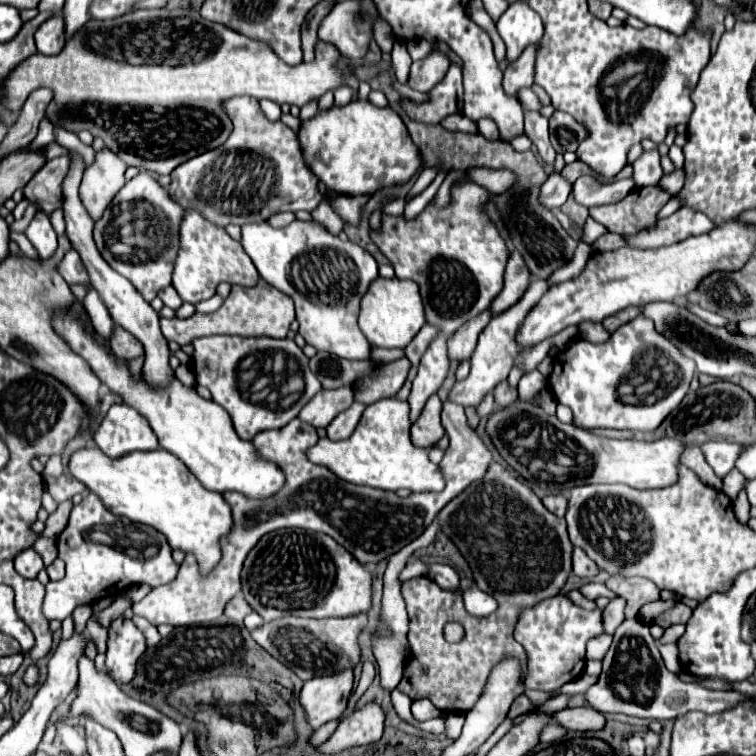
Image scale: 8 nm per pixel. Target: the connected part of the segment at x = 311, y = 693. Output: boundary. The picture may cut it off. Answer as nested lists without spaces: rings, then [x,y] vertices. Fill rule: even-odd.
[[[340,672],[338,676],[314,678],[304,684],[298,700],[312,730],[342,718],[352,692],[352,680],[352,672]]]

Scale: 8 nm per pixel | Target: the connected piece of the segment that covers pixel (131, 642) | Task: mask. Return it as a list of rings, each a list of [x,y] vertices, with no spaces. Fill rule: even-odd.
[[[116,618],[108,628],[108,650],[106,650],[106,666],[110,670],[112,680],[126,684],[134,678],[136,662],[146,650],[144,634],[134,626],[132,620]]]

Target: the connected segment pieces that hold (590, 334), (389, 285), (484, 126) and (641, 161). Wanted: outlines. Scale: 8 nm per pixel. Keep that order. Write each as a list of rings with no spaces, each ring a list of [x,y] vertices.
[[[578,324],[580,328],[580,336],[588,342],[594,342],[594,344],[602,344],[610,338],[610,332],[602,326],[602,324]]]
[[[376,278],[368,292],[362,296],[360,302],[360,316],[358,328],[370,342],[370,346],[378,348],[406,348],[410,340],[418,334],[424,326],[424,308],[418,286],[412,280],[398,280],[398,278]]]
[[[482,118],[482,120],[478,120],[478,132],[480,132],[482,136],[490,138],[490,140],[500,138],[500,134],[498,134],[498,126],[496,126],[494,120],[490,120],[490,118]]]
[[[657,148],[644,151],[640,158],[631,164],[633,179],[637,187],[653,186],[664,175],[660,164],[661,156]]]

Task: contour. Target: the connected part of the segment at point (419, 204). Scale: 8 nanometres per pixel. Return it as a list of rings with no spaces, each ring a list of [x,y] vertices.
[[[439,172],[433,182],[419,195],[414,197],[408,202],[404,209],[404,216],[410,220],[415,218],[434,198],[443,180],[445,179],[446,172]]]

